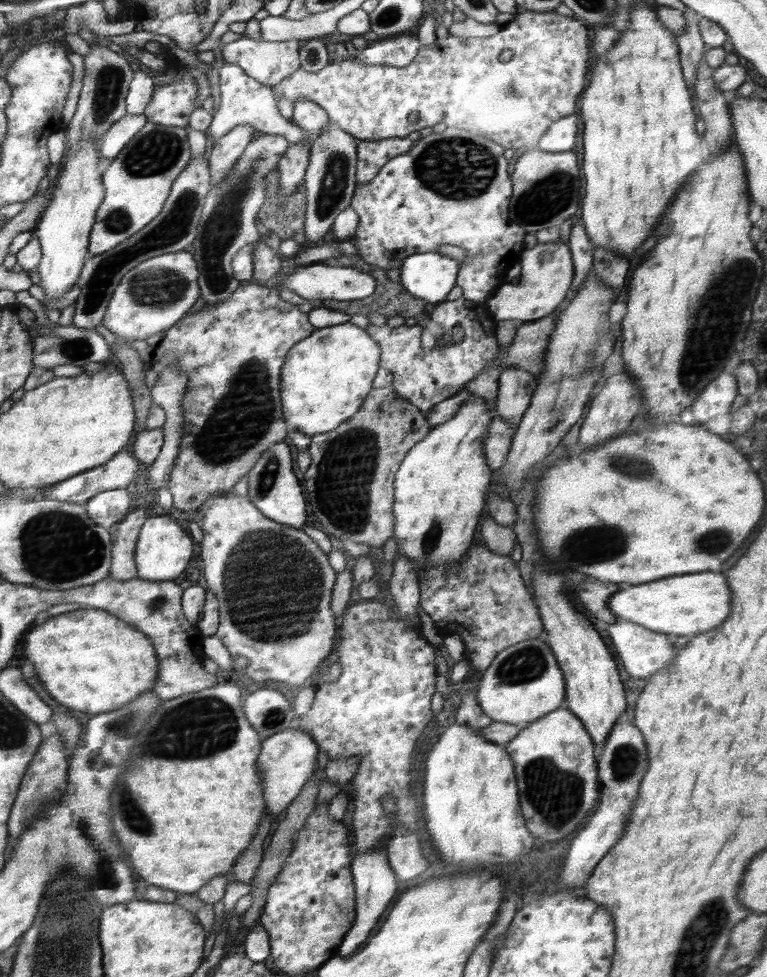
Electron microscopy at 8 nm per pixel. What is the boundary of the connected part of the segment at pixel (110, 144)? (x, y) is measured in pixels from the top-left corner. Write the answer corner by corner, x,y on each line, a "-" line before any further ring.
125,114
119,118
107,130
107,133
99,140
97,145
101,150
101,156
110,162
130,142
130,139
146,124
147,116
142,114

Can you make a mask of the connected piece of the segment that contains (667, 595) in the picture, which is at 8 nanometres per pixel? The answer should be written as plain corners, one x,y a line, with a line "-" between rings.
698,572
694,576
672,576
670,580
656,580
654,584
620,588
609,598
607,605
612,614
654,632
694,636
720,626
730,614
730,604
732,589
726,584
726,576
718,572

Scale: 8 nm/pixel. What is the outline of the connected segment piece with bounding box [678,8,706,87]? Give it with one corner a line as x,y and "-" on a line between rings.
687,8
683,12
683,17
685,18
685,29
681,35
678,35
682,68
685,69
686,82
695,87
695,74
703,59
706,44
699,29
700,16
698,13

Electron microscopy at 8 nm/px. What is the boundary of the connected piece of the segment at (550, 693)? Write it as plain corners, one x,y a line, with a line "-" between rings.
536,638
523,640
498,654
492,666
483,671
476,698
484,714
494,721
523,726
556,710
564,702
564,692
564,676
553,649

